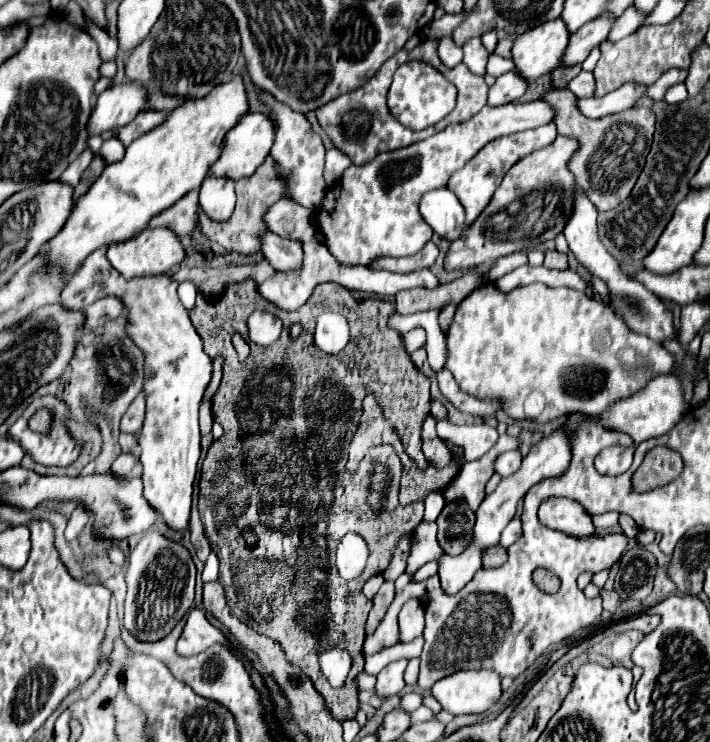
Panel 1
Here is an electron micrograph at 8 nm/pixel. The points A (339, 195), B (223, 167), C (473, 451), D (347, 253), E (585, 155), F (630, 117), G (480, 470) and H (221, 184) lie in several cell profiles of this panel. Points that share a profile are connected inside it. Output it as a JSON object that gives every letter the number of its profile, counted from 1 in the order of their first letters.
{"A":1,"B":2,"C":3,"D":1,"E":4,"F":4,"G":5,"H":6}

